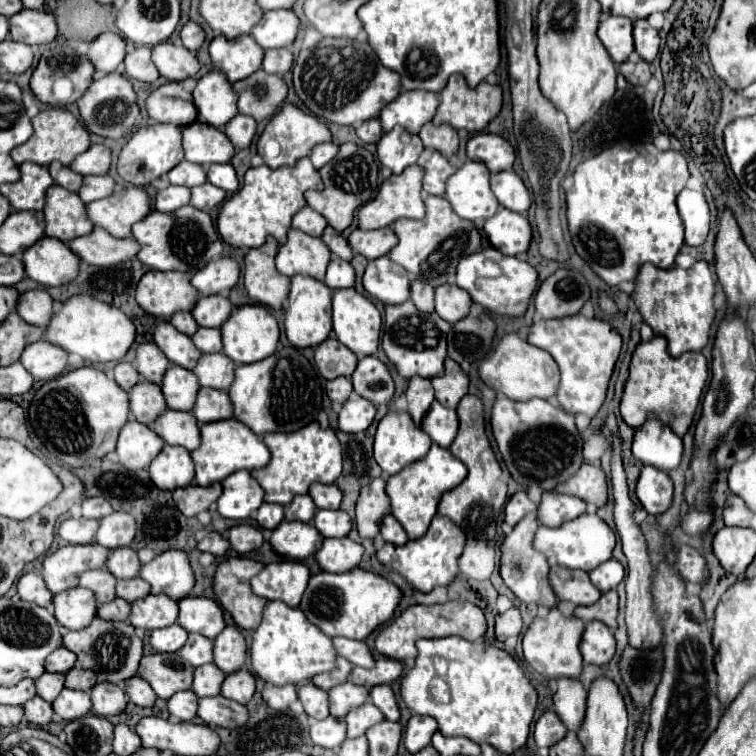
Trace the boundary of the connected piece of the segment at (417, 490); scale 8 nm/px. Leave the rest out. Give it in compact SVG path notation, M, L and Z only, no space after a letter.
M433 444L431 452L423 460L409 464L407 468L403 468L403 472L399 472L387 480L385 492L391 500L391 514L405 528L409 540L419 538L427 532L431 518L437 514L437 504L439 504L441 494L455 488L465 476L467 476L467 468L461 464L461 460L451 456L451 452L447 448Z

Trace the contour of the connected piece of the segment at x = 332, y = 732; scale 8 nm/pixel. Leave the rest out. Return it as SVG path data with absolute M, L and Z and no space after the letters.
M327 716L325 720L319 720L311 726L311 740L321 748L335 750L345 740L345 730L347 730L345 720L337 720L333 716Z

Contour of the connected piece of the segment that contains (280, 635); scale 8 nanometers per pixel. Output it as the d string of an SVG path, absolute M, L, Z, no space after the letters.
M279 600L265 604L263 620L253 632L249 652L253 672L273 686L283 686L287 682L297 684L335 668L335 648L331 638L325 636L315 624L311 624L299 608L291 608Z

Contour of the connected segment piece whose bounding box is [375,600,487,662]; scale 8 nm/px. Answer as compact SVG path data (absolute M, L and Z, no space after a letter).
M455 600L455 602L445 602L445 604L415 604L403 610L397 618L393 618L381 628L379 636L375 638L375 648L387 658L403 662L407 658L417 656L415 640L419 638L443 638L443 636L455 634L473 642L473 640L483 638L485 630L487 630L487 622L485 622L483 610L471 602Z

